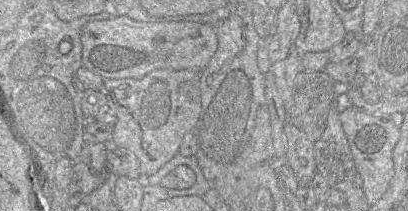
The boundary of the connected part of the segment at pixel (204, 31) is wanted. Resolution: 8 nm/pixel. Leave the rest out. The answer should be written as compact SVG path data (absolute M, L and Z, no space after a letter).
M128 16L91 21L81 31L82 67L103 79L141 79L158 69L204 69L218 47L216 28L207 23L139 22Z

